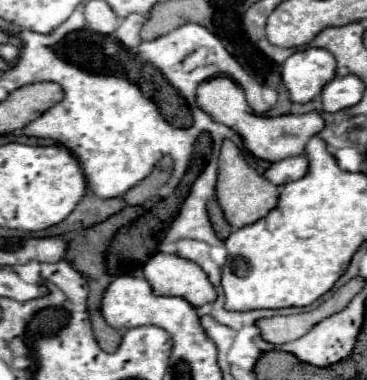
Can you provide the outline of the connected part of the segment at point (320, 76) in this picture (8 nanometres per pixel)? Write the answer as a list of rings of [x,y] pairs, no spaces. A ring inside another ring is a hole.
[[[315,47],[299,49],[283,63],[281,77],[293,103],[309,103],[323,91],[323,85],[327,85],[327,81],[335,79],[335,57],[331,57],[327,49],[315,49]]]

